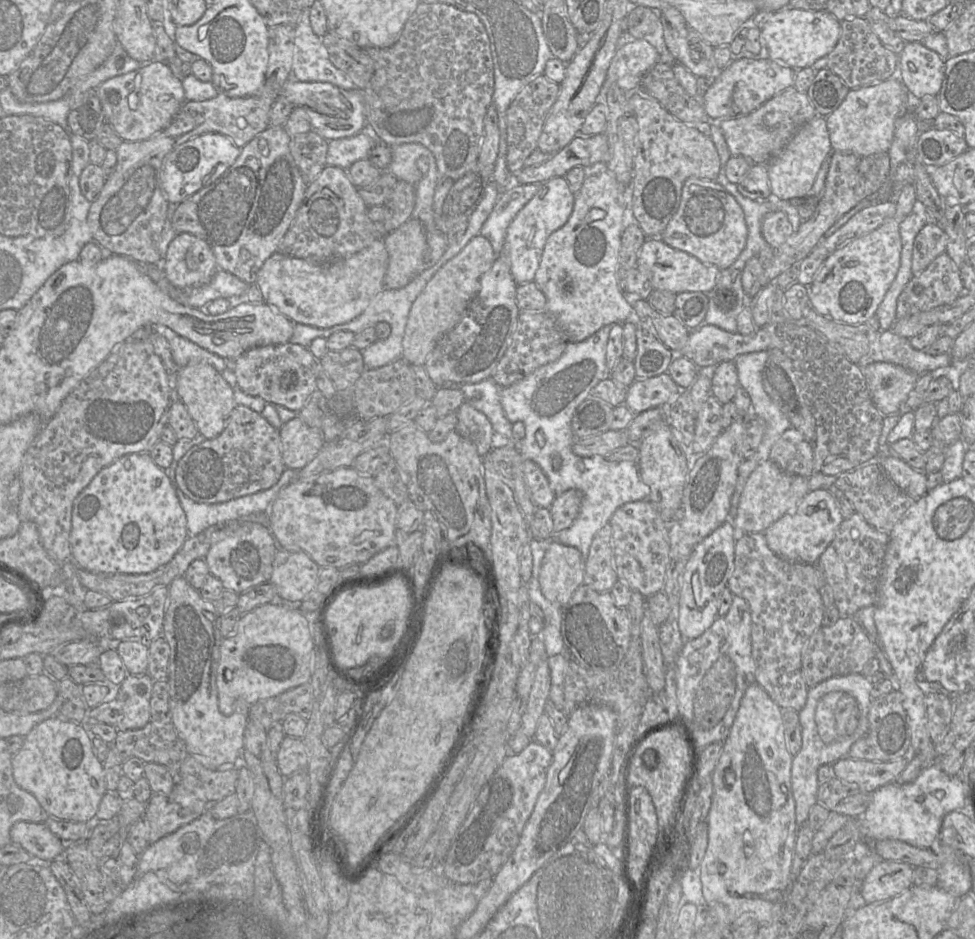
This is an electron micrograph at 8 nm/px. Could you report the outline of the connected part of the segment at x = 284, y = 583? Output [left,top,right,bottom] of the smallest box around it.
[269,548,320,602]

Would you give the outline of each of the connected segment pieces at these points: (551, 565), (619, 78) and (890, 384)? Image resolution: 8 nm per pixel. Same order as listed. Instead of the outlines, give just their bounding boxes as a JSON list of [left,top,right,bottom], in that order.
[[539,540,584,606],[597,33,658,102],[860,362,919,417]]

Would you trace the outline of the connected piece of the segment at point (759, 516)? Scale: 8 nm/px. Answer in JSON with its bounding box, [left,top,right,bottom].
[733,460,808,533]

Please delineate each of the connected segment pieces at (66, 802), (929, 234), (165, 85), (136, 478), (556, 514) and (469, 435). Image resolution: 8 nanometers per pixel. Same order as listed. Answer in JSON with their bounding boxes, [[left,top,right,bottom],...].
[[12,718,107,824],[911,224,947,276],[96,61,186,141],[70,453,189,573],[550,489,583,533],[455,402,494,457]]

